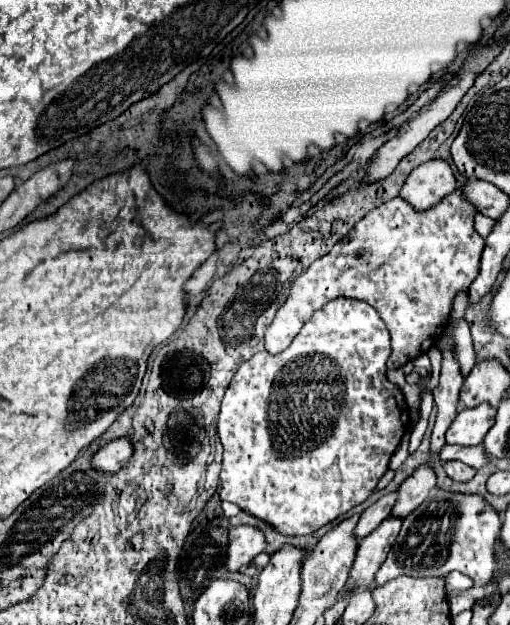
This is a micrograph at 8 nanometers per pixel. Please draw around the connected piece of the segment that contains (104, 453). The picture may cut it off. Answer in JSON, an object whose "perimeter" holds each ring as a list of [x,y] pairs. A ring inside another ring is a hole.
{"perimeter":[[[113,439],[105,443],[93,457],[91,457],[91,469],[99,473],[117,473],[131,457],[133,447],[127,439]]]}

